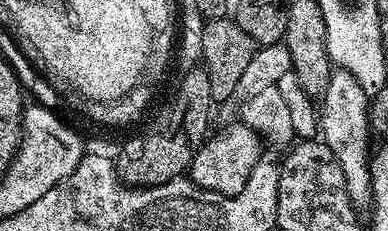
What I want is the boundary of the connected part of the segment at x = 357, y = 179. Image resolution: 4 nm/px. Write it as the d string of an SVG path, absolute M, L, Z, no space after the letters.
M335 69L327 82L318 110L318 130L321 140L332 150L344 172L349 198L356 206L367 205L372 197L372 179L369 174L371 124L368 120L369 97L350 73Z

